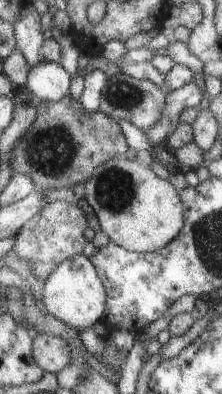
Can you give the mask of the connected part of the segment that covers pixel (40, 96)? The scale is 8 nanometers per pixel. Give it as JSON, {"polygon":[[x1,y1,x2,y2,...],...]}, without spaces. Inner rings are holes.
{"polygon":[[45,60,31,68,27,91,39,102,59,102,69,94,71,78,60,62]]}

